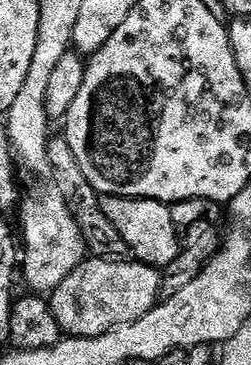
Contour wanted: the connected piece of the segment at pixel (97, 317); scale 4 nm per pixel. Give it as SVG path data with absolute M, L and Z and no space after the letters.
M90 257L49 294L50 310L66 337L99 337L148 315L162 297L162 279L159 270L142 261Z

